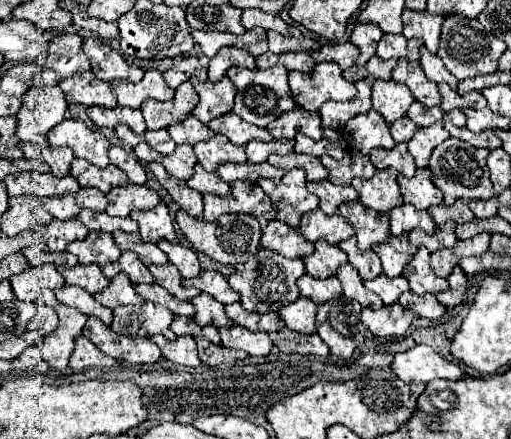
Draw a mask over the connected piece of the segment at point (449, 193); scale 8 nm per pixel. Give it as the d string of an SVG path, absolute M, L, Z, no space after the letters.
M446 139L444 143L440 143L432 157L430 157L430 169L434 173L432 181L434 185L444 193L444 205L452 205L456 199L464 199L464 201L472 201L472 199L490 199L494 197L492 193L492 183L490 183L490 171L486 165L486 155L490 151L486 149L478 149L472 147L460 139Z

